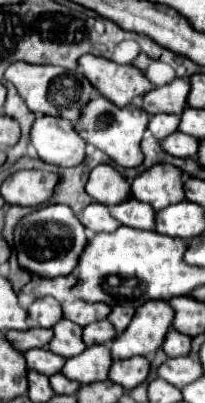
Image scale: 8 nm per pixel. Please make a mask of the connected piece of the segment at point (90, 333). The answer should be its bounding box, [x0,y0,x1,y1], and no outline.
[82,319,116,345]

